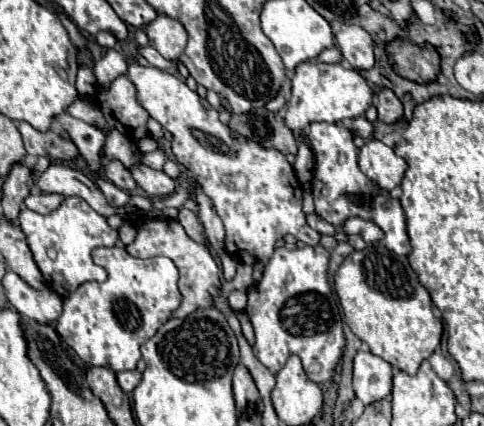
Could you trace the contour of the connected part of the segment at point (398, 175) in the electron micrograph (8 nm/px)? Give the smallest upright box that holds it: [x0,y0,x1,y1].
[358,139,406,191]

